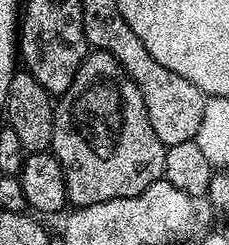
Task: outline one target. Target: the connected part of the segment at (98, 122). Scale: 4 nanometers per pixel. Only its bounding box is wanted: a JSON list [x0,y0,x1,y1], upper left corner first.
[50,51,167,208]

